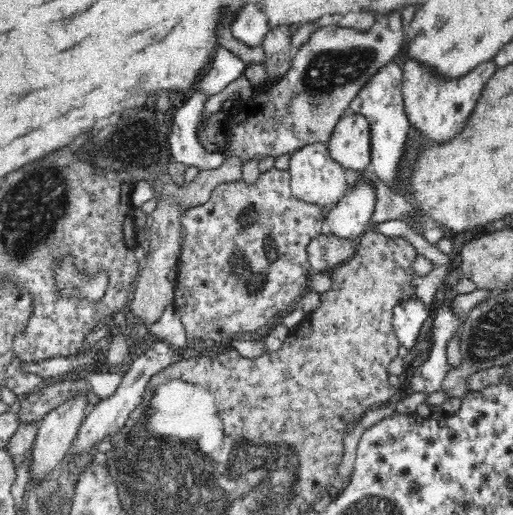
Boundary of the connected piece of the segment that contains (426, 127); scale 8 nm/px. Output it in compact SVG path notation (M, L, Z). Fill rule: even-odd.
M408 59L404 63L404 78L402 81L402 108L404 109L404 115L410 122L410 125L414 130L420 132L420 136L424 136L426 140L434 142L436 145L444 145L446 142L450 142L464 130L466 122L470 120L470 116L474 114L476 110L476 104L480 100L480 94L488 82L488 78L494 74L494 64L492 68L474 68L470 74L467 74L462 78L455 78L446 81L442 81L440 77L434 77L432 73L428 73L426 69L422 69L420 65L414 65L414 61Z

